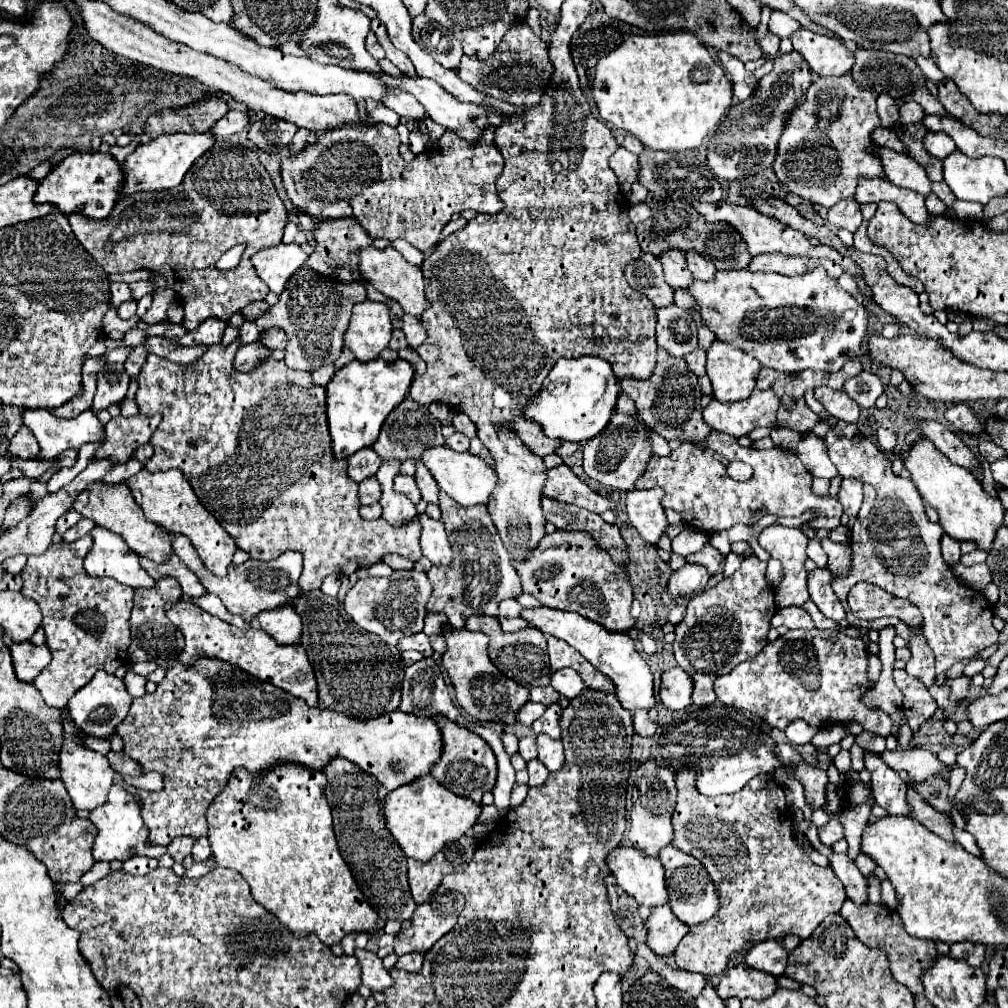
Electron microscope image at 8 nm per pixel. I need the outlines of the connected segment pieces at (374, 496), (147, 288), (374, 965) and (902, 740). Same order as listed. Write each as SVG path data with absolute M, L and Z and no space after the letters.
M376 477L360 483L360 503L362 505L372 505L372 503L380 501L380 497L382 497L382 489L380 489L380 483L376 481Z
M136 281L136 283L130 283L128 287L130 287L130 293L132 293L132 299L134 299L134 301L142 299L144 295L152 295L152 293L154 293L150 281Z
M358 949L356 957L362 965L362 985L366 985L372 993L382 993L386 987L394 985L388 969L384 969L382 959L376 953Z
M906 721L900 723L896 739L898 739L898 745L900 745L900 747L908 747L908 745L912 743L912 729L910 729L910 725L908 725Z

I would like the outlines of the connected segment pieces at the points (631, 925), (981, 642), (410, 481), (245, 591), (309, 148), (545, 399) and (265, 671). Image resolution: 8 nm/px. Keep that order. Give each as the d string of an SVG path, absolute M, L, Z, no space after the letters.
M620 885L608 887L608 899L610 899L610 909L616 917L618 927L628 937L632 937L638 945L646 943L646 929L644 929L642 917L638 915L638 903L632 901L632 897L628 897L628 893L620 889Z
M838 437L838 441L828 447L828 455L840 469L840 475L870 483L878 493L870 515L866 519L858 519L852 527L852 565L848 575L832 579L832 589L846 611L846 619L854 627L868 627L876 631L892 625L896 635L908 639L908 625L904 625L900 619L884 617L868 623L858 621L850 611L847 597L852 585L858 581L868 581L896 597L908 599L920 607L924 617L924 637L936 655L936 685L946 685L946 669L958 661L974 657L988 645L998 643L998 631L992 625L994 615L990 601L980 591L956 581L952 569L944 563L940 553L940 537L944 535L944 529L938 523L928 521L918 489L910 479L894 475L886 453L882 453L870 439L852 443L852 439Z
M398 475L396 479L394 479L394 487L396 487L396 491L398 493L402 493L402 495L406 495L412 503L418 503L420 501L420 491L418 491L418 487L416 487L416 481L414 481L414 477L408 477L408 475Z
M172 535L172 547L174 547L176 555L198 575L200 583L208 589L208 593L218 595L222 599L222 603L226 605L226 609L234 615L244 617L244 621L252 621L258 613L262 613L266 609L292 605L294 599L302 595L302 591L298 587L298 555L300 553L296 553L296 551L286 551L278 559L268 561L268 563L250 559L242 565L230 565L228 575L220 579L204 567L196 549L190 545L190 541L184 535Z
M344 125L328 133L318 135L318 139L306 145L300 153L284 157L280 163L282 183L286 193L298 213L310 215L314 219L332 219L332 217L354 217L372 239L386 237L406 239L420 251L428 251L436 245L440 231L450 221L454 213L474 209L476 213L496 215L502 211L502 201L494 187L496 179L504 169L504 159L494 145L494 127L484 133L482 143L466 143L456 133L446 131L440 137L438 151L424 151L416 155L410 163L404 161L398 153L400 137L398 131L390 125Z
M600 357L560 359L544 379L538 397L532 397L532 401L524 407L524 417L538 423L546 437L572 443L588 441L608 425L614 413L616 399L620 395L616 383L618 379L614 377L610 363Z
M178 601L176 605L168 605L166 615L176 627L182 629L182 633L186 637L186 647L182 649L182 653L178 657L180 663L194 665L194 661L200 657L216 657L216 659L222 659L226 663L232 663L232 665L248 671L250 675L254 675L258 679L264 679L264 681L292 693L294 697L304 699L310 707L318 705L318 689L316 689L314 669L312 669L302 645L284 645L282 647L276 641L272 641L272 637L268 633L264 633L262 629L258 629L258 627L238 629L218 617L212 617L210 613L202 611L200 607L192 605L190 601Z

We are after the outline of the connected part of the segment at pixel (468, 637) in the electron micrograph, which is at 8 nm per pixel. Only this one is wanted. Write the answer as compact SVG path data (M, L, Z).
M452 629L444 635L448 649L442 657L442 665L448 671L452 685L456 689L456 699L462 711L466 711L474 721L494 721L502 725L514 725L520 705L530 701L530 691L516 685L512 679L500 673L488 657L488 637L478 631Z

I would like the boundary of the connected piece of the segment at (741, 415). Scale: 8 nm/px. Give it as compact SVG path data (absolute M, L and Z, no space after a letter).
M754 389L752 397L738 403L722 403L712 399L704 409L704 421L720 433L738 437L748 435L756 427L776 427L780 399L772 389Z

